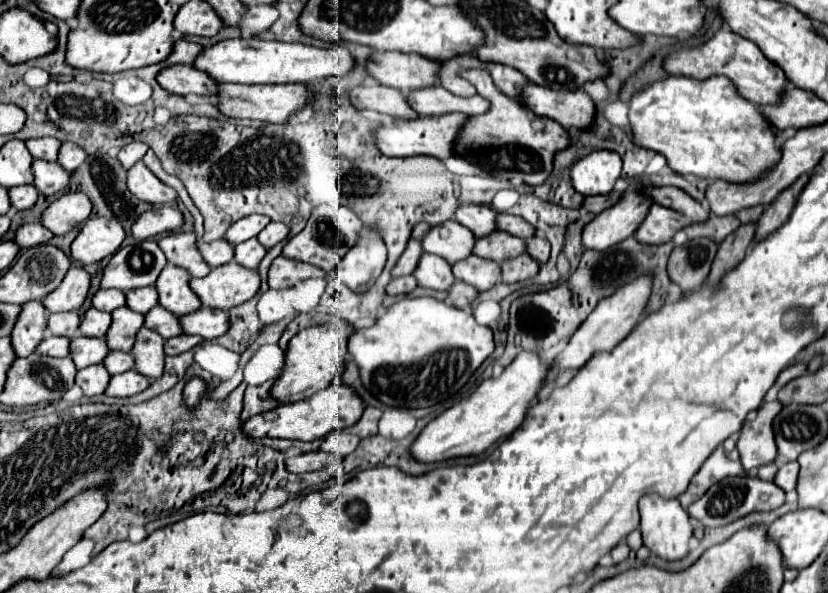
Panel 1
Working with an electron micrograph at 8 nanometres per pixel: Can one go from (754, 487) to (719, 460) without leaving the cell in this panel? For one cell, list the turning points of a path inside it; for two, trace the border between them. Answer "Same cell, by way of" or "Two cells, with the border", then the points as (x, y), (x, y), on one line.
Two cells, with the border (686, 508), (689, 508), (701, 497), (704, 497), (705, 493), (713, 485), (720, 483), (723, 479), (746, 477), (752, 474)

